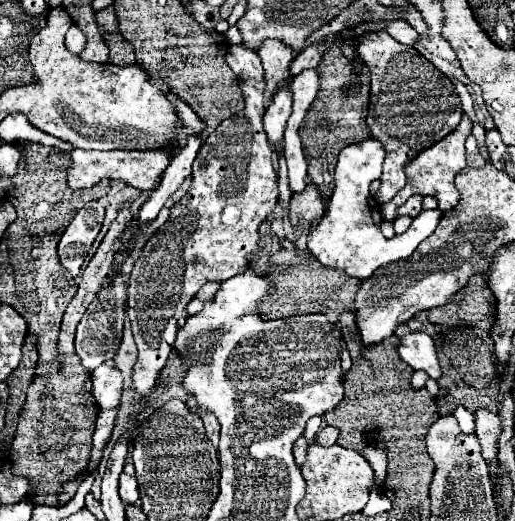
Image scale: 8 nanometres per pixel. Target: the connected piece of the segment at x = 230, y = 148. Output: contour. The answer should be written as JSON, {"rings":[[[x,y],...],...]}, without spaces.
{"rings":[[[230,47],[228,55],[226,55],[226,61],[228,61],[230,69],[236,73],[242,93],[248,95],[246,107],[244,107],[244,111],[240,111],[240,113],[234,115],[232,119],[222,121],[222,123],[204,139],[204,145],[202,145],[202,149],[200,149],[200,153],[198,153],[198,157],[196,157],[196,161],[194,161],[194,165],[192,165],[192,187],[190,187],[188,195],[186,195],[178,205],[172,207],[172,219],[170,219],[166,225],[162,225],[162,227],[148,239],[148,243],[144,245],[144,249],[142,249],[142,253],[140,253],[138,261],[134,263],[134,269],[132,269],[132,273],[130,273],[130,281],[128,281],[128,301],[126,301],[126,303],[128,303],[128,319],[130,319],[130,323],[132,323],[134,341],[136,341],[138,351],[140,351],[138,363],[136,363],[134,373],[132,373],[134,391],[136,391],[136,395],[138,395],[138,403],[136,403],[136,405],[142,405],[142,403],[146,401],[146,395],[154,389],[156,377],[158,377],[158,373],[162,371],[162,367],[166,365],[166,359],[168,359],[170,351],[174,349],[174,339],[176,339],[176,331],[178,331],[178,321],[180,321],[180,317],[182,317],[182,311],[184,311],[186,305],[190,303],[190,299],[198,293],[198,289],[200,289],[204,283],[208,283],[208,281],[222,283],[222,281],[226,281],[226,279],[230,279],[230,277],[240,275],[242,271],[246,271],[249,255],[258,248],[258,227],[260,227],[262,221],[266,221],[266,217],[272,213],[272,209],[274,209],[276,203],[278,203],[278,179],[276,179],[276,173],[274,173],[274,167],[272,167],[272,161],[270,161],[272,147],[270,147],[268,137],[266,137],[264,127],[262,127],[262,115],[264,115],[264,109],[266,109],[266,103],[264,103],[264,87],[266,87],[264,67],[262,67],[262,63],[260,63],[258,53],[256,53],[256,51],[250,51],[248,47]]]}

